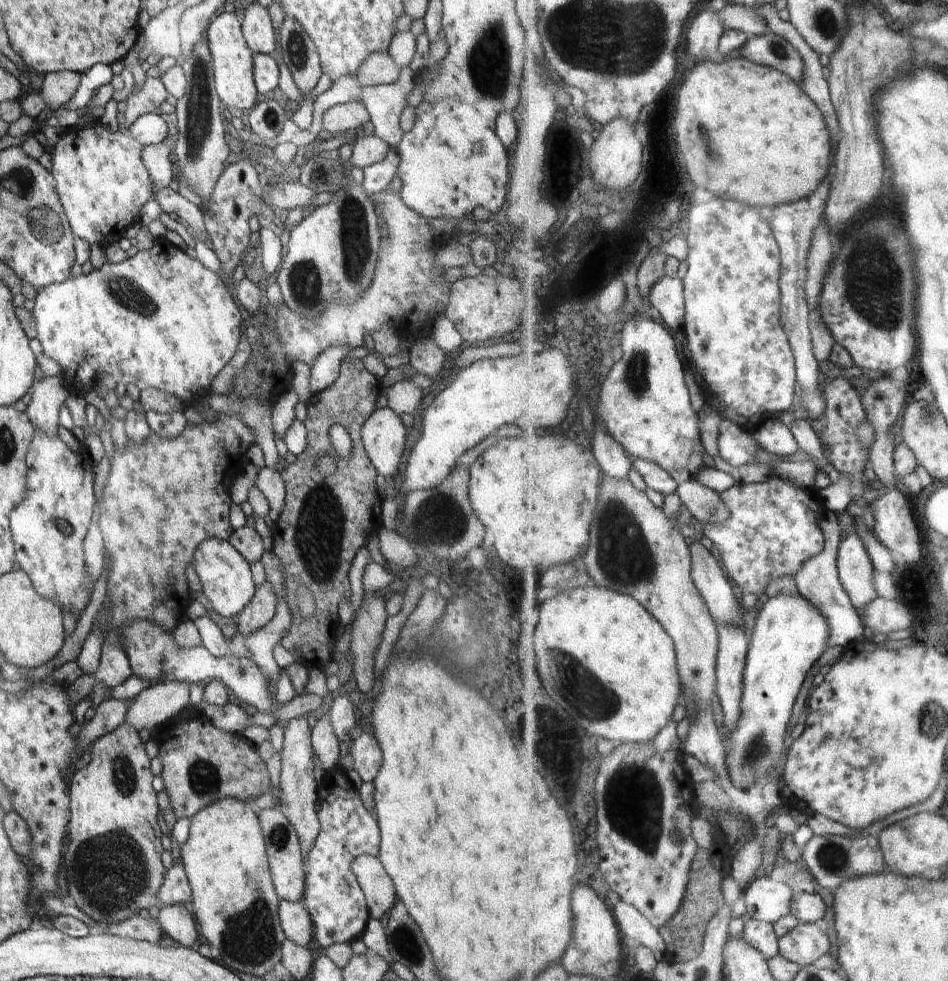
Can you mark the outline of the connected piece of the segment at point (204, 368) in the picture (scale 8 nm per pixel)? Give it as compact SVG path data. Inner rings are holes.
M156 239L155 246L152 250L141 251L133 258L127 258L120 263L107 262L99 270L93 270L85 276L84 274L74 277L62 283L55 283L38 290L37 298L35 299L34 310L32 310L35 324L37 327L36 338L42 345L43 353L60 363L64 368L64 380L68 390L74 388L76 395L83 394L83 388L88 384L96 384L103 376L104 372L112 374L117 383L122 382L126 386L135 384L142 391L143 389L153 387L161 389L163 392L172 394L184 404L188 406L200 406L211 394L211 384L219 372L230 362L236 354L239 341L241 339L243 327L243 318L241 317L238 304L231 296L227 284L214 272L205 268L198 259L190 258L186 252L183 252L176 246L172 245L167 239Z

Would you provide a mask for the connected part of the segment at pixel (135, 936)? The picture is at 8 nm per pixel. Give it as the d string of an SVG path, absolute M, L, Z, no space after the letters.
M153 912L153 915L149 920L145 920L139 914L125 919L124 921L112 921L106 926L106 929L108 935L156 944L158 944L164 933L155 912Z

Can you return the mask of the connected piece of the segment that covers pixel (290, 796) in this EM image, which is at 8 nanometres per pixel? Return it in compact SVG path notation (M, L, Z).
M307 716L291 719L285 725L284 746L281 751L282 774L280 774L280 810L286 819L292 824L303 853L303 859L307 858L307 852L319 834L319 819L314 809L317 801L318 785L314 778L314 750L311 744L311 729L307 722Z

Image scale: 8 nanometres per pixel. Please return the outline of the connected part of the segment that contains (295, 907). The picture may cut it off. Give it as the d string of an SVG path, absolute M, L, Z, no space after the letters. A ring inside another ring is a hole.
M281 900L279 918L282 931L286 934L287 939L304 947L312 944L313 923L305 907L296 901Z

